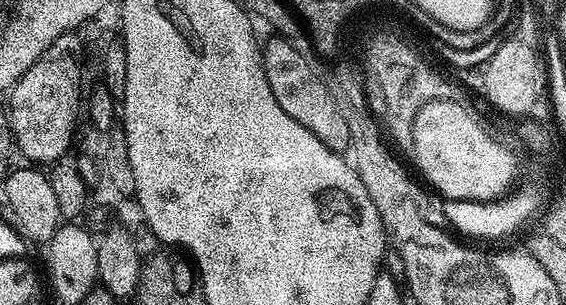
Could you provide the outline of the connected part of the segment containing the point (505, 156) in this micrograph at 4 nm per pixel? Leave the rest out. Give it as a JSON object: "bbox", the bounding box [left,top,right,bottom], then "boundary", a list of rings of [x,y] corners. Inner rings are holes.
{"bbox":[412,98,517,201],"boundary":[[[448,98],[444,100],[433,101],[429,105],[424,106],[420,112],[417,114],[414,120],[414,144],[412,155],[417,156],[417,168],[434,184],[436,191],[440,193],[442,197],[448,198],[450,200],[476,200],[476,201],[496,201],[500,200],[514,187],[515,182],[513,179],[517,176],[517,160],[513,157],[513,152],[509,148],[504,148],[499,141],[493,136],[488,136],[485,133],[485,128],[464,108],[461,104],[456,104],[453,98]]]}

